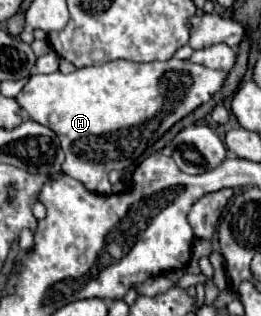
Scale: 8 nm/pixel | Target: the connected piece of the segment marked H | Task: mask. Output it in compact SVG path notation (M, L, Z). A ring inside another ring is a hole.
M113 60L103 66L81 68L71 74L35 74L27 80L23 90L17 94L17 104L29 114L31 120L51 128L65 152L63 172L89 188L95 194L113 194L107 174L111 170L125 170L131 166L151 144L155 144L175 122L191 114L203 102L209 102L211 96L221 88L225 72L209 70L205 66L191 64L189 60L167 60L167 62L149 62L139 64L131 60Z

